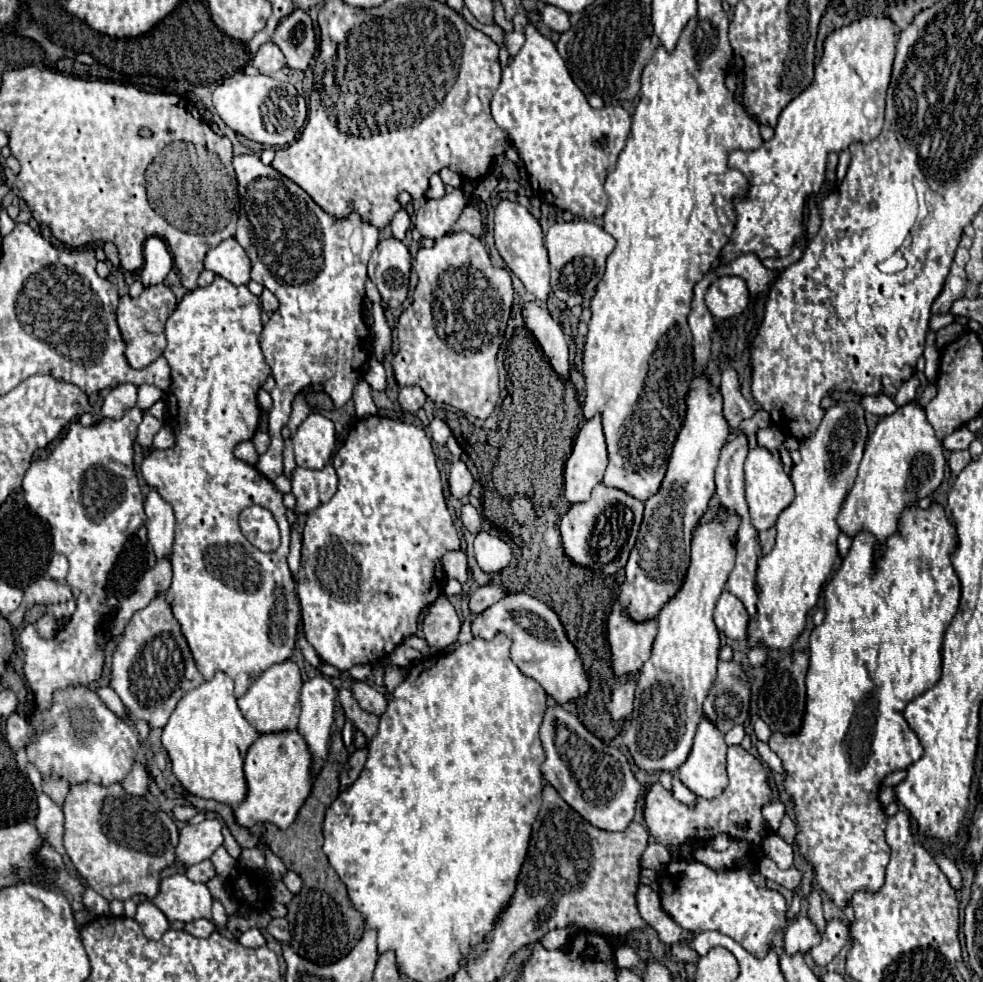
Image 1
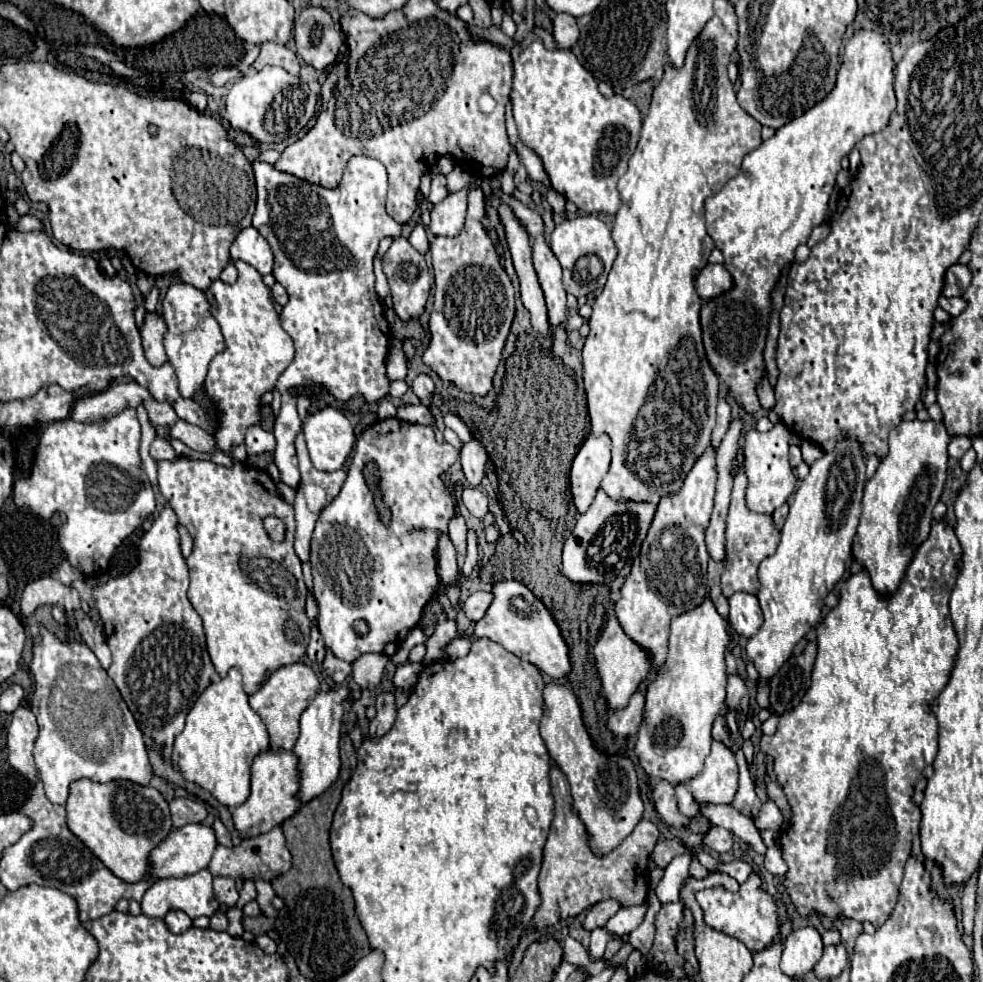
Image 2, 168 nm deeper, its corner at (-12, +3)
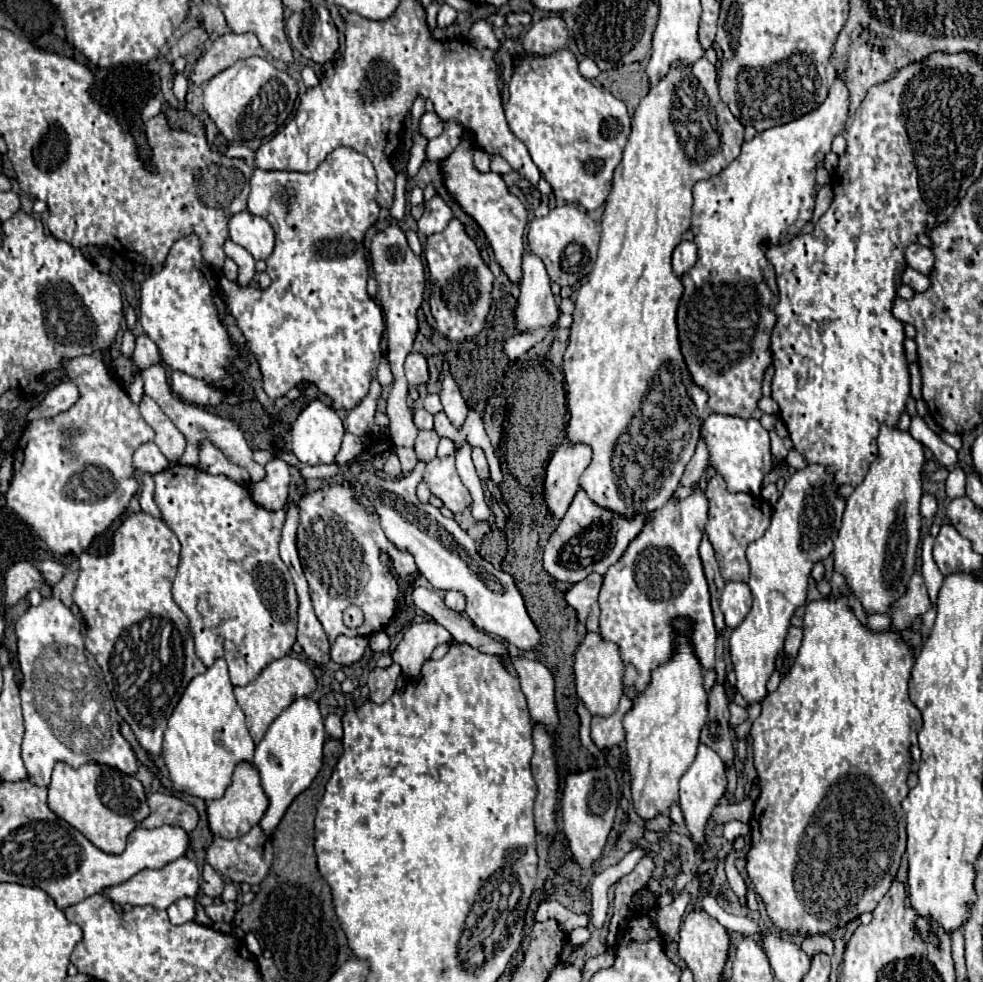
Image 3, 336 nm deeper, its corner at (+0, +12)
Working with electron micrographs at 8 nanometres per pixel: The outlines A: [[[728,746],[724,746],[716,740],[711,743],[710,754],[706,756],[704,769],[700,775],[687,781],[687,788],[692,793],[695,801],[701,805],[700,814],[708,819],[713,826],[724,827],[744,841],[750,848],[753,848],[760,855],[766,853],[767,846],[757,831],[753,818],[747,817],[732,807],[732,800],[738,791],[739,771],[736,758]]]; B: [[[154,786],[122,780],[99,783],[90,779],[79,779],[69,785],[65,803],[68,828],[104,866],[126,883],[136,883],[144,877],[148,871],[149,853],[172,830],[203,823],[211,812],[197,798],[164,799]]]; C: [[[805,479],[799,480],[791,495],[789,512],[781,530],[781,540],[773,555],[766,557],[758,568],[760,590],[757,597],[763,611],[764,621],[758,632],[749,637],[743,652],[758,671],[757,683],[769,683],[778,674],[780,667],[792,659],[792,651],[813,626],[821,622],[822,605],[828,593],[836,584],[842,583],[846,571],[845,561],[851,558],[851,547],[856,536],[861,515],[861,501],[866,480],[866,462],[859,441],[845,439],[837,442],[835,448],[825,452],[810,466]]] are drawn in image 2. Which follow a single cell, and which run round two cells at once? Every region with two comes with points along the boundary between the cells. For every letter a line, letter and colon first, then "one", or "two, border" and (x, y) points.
A: two, border (730, 804), (715, 804), (701, 805)
B: two, border (169, 801), (168, 810), (173, 829)
C: one

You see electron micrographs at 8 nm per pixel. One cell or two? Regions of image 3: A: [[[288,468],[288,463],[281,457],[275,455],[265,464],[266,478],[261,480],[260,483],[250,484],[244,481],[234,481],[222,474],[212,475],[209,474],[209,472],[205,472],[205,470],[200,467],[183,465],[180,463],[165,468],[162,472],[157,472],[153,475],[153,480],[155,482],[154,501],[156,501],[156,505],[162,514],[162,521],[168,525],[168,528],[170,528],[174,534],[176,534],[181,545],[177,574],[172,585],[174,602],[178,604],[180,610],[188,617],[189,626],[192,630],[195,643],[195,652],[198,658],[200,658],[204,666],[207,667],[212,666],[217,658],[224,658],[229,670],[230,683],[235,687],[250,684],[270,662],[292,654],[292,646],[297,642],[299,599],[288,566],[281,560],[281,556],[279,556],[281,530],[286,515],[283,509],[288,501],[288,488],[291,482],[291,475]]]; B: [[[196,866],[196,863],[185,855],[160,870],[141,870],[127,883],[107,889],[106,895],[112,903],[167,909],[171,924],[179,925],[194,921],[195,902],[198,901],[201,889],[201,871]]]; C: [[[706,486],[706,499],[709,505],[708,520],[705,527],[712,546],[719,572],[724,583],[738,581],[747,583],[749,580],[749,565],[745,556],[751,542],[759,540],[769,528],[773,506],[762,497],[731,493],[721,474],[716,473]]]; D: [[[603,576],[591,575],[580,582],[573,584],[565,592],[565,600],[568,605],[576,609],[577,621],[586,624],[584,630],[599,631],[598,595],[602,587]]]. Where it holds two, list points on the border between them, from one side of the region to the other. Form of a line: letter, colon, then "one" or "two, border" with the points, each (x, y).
A: two, border (250, 484), (251, 497), (259, 505), (267, 509), (282, 509)
B: two, border (197, 899), (193, 897), (180, 897), (167, 909)
C: one
D: one

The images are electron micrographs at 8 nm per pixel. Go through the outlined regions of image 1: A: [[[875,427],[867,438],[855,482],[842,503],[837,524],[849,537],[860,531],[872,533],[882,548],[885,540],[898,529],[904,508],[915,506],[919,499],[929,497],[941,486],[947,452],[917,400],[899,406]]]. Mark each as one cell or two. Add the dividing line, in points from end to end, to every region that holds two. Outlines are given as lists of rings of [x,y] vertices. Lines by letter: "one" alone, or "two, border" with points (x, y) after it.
A: one

